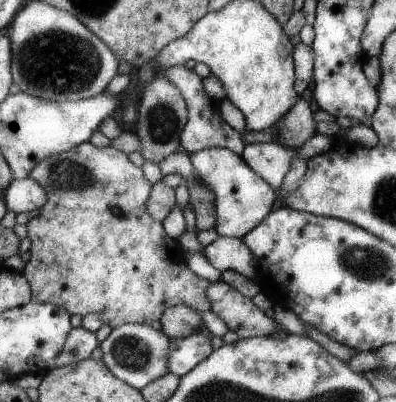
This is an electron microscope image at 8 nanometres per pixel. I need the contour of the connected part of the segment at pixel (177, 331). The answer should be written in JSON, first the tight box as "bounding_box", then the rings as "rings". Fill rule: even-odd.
{"bounding_box":[161,305,201,339],"rings":[[[172,305],[162,314],[161,331],[169,339],[187,337],[200,332],[201,314],[186,305]]]}

